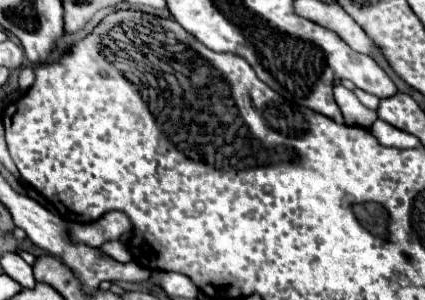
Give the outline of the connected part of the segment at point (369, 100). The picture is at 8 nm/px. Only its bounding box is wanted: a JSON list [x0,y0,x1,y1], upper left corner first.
[355,90,379,110]

